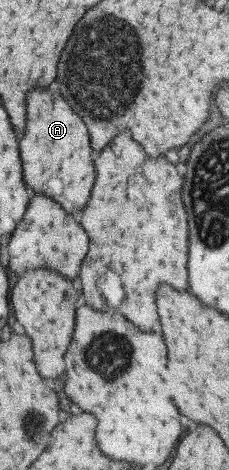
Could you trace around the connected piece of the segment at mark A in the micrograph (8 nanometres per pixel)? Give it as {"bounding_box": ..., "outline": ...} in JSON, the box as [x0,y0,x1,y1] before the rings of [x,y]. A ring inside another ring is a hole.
{"bounding_box":[19,90,93,214],"outline":[[[49,90],[27,92],[27,120],[25,134],[19,140],[19,158],[23,182],[47,198],[53,198],[65,212],[73,214],[83,210],[93,186],[93,160],[89,138],[79,116],[63,102],[59,94]]]}

